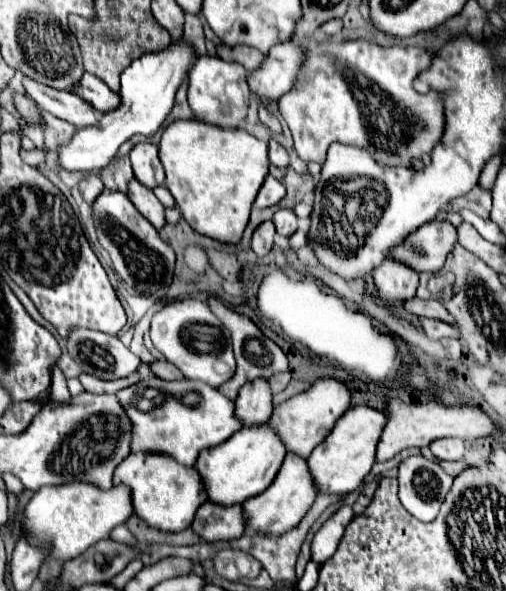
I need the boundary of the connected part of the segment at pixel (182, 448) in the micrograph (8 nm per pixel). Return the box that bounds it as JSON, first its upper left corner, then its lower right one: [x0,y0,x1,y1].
[116,377,242,467]

